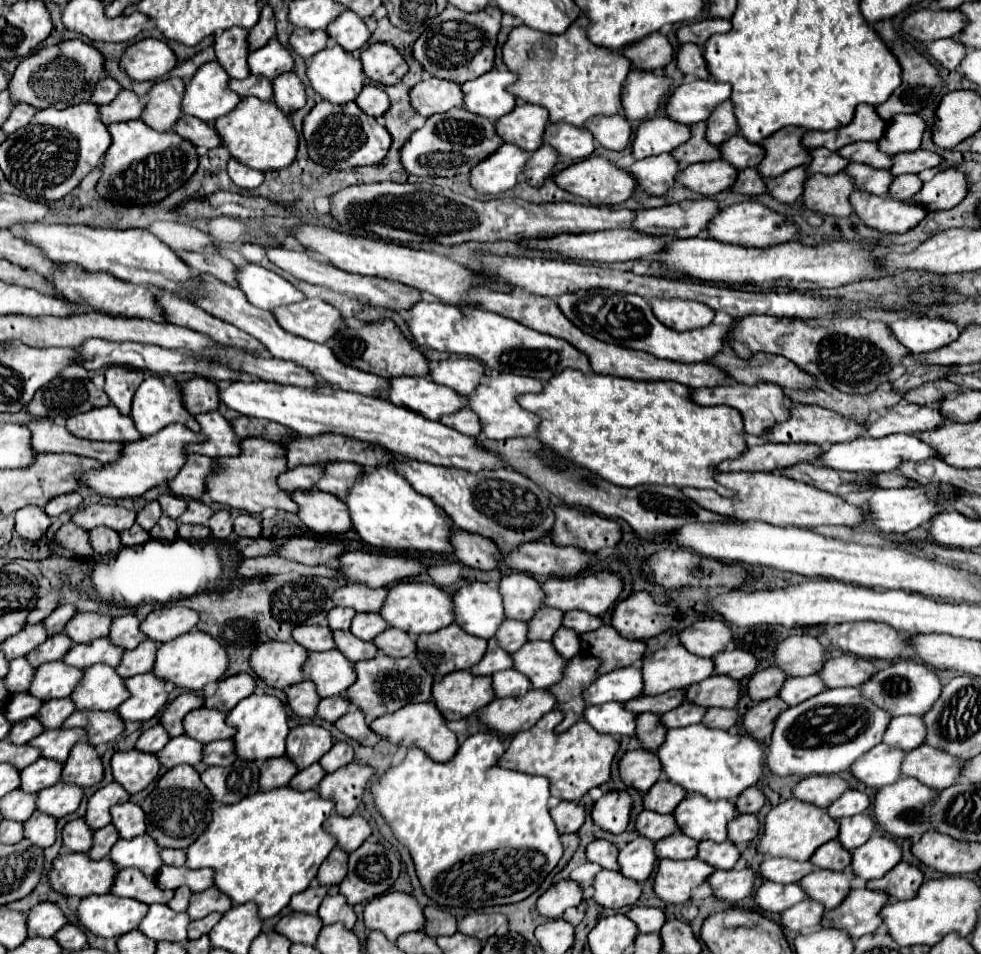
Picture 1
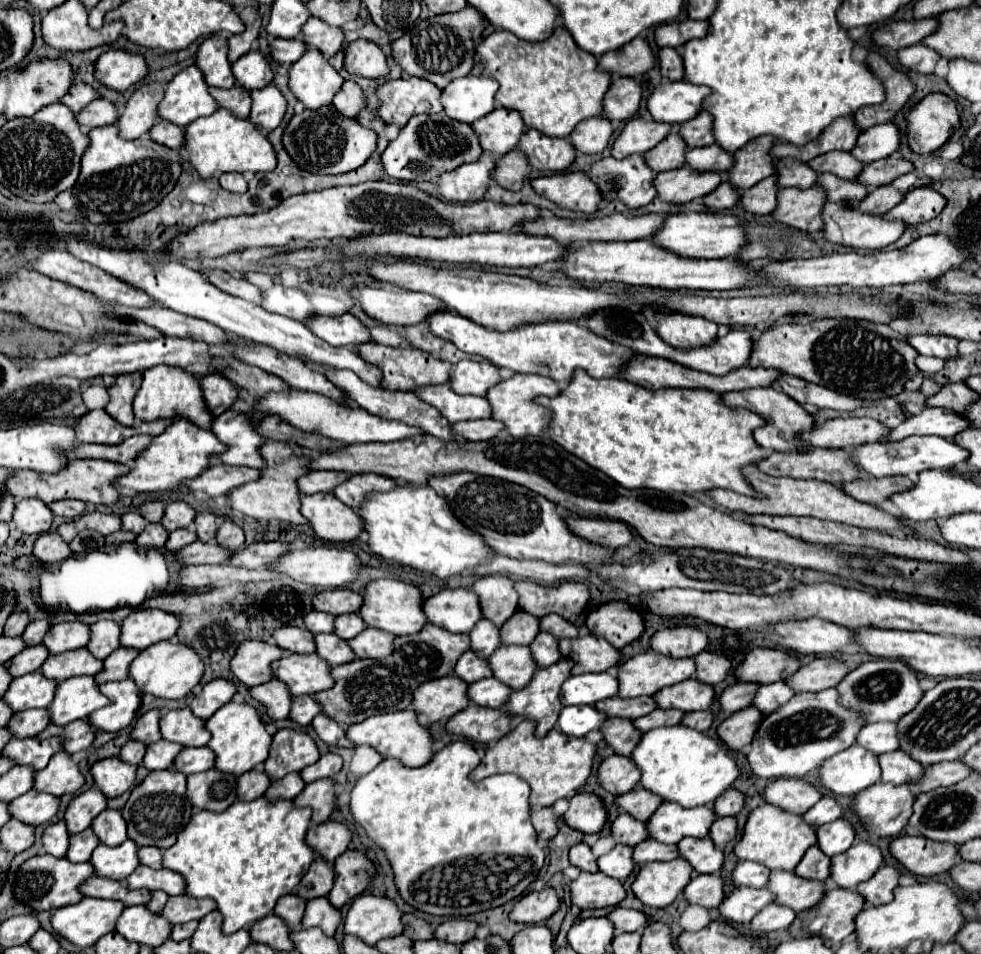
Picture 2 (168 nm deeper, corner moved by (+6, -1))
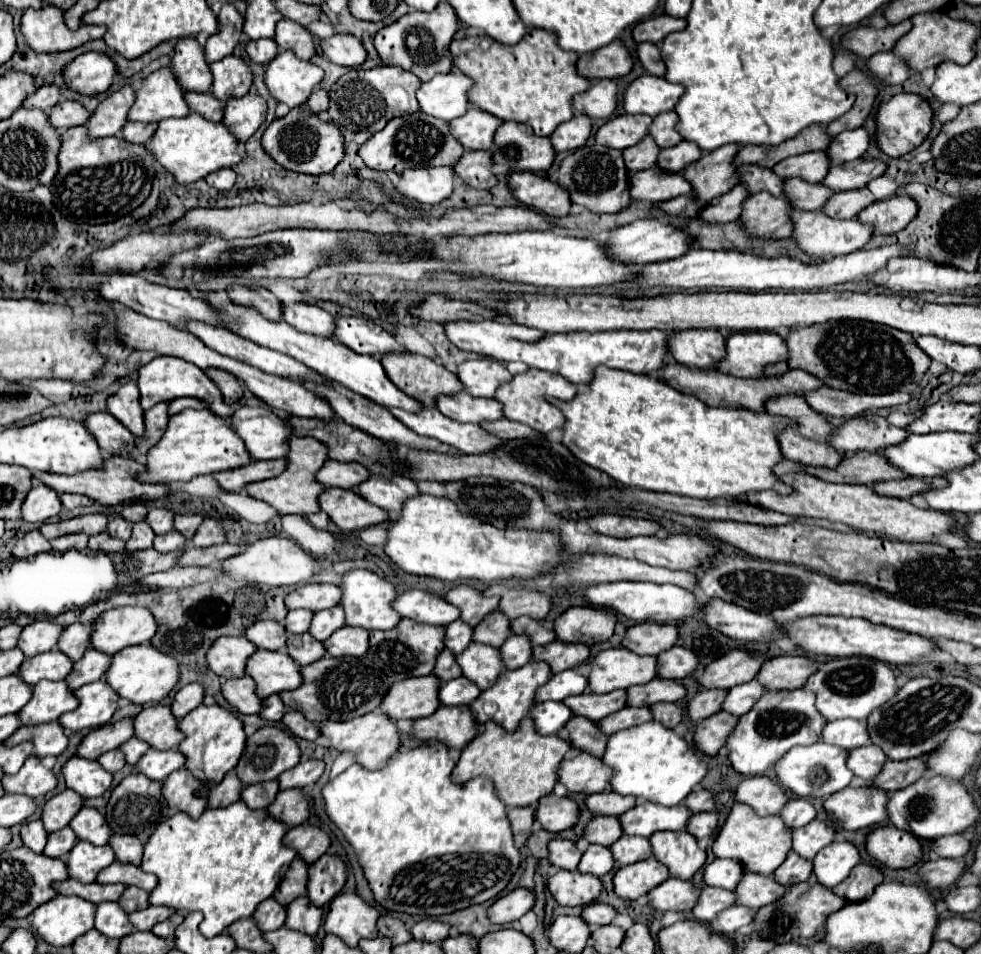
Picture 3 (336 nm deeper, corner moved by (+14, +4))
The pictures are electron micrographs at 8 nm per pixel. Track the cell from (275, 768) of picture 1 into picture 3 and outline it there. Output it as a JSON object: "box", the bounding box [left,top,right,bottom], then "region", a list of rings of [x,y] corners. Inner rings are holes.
{"box":[210,771,242,807],"region":[[[230,771],[220,785],[214,787],[214,793],[210,793],[210,807],[226,807],[230,803],[240,801],[242,793],[242,783],[238,781],[236,773]]]}

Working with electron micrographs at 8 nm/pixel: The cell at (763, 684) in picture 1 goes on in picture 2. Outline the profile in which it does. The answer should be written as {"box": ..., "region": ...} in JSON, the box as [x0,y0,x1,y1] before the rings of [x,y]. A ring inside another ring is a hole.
{"box":[718,682,758,714],"region":[[[736,682],[728,686],[718,698],[720,710],[726,714],[734,714],[742,708],[748,708],[752,704],[756,690],[758,690],[758,684],[748,684],[748,682]]]}

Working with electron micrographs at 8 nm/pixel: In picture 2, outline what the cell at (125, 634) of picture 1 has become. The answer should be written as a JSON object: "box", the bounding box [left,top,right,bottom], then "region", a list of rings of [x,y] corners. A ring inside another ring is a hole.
{"box":[86,620,120,660],"region":[[[98,620],[90,624],[90,644],[86,648],[94,658],[104,660],[116,648],[120,648],[120,624],[114,620]]]}

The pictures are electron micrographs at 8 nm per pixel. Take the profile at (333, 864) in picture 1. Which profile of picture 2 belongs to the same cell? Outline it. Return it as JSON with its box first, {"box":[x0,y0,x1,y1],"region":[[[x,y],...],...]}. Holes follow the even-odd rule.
{"box":[298,856,334,900],"region":[[[320,856],[314,858],[310,870],[304,874],[300,886],[298,886],[298,896],[304,900],[312,900],[318,896],[328,896],[332,890],[334,882],[334,868],[330,862],[322,860]]]}

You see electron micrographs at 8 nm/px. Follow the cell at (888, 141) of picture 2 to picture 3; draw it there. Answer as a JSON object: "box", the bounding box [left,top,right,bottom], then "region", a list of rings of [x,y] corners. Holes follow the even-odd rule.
{"box":[826,127,870,165],"region":[[[860,127],[854,131],[842,131],[840,135],[836,135],[826,153],[832,159],[832,165],[840,165],[846,161],[860,159],[868,151],[868,147],[870,147],[870,135],[864,127]]]}

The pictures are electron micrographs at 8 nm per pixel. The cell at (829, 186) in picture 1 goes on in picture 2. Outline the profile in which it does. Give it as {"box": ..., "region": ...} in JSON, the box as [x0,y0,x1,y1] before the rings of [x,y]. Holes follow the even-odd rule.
{"box":[772,186,826,232],"region":[[[812,186],[806,190],[780,188],[778,206],[774,208],[772,216],[780,224],[786,224],[804,232],[816,232],[822,228],[824,202],[826,202],[826,196],[818,186]]]}

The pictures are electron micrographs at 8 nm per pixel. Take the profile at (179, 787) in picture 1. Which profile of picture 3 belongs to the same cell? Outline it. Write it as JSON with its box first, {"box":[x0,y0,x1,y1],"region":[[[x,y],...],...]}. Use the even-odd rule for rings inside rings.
{"box":[106,773,168,841],"region":[[[132,773],[120,781],[120,785],[112,791],[112,797],[106,805],[106,819],[112,833],[136,835],[140,841],[148,841],[150,833],[168,817],[168,803],[162,795],[162,783],[148,779],[142,773]]]}

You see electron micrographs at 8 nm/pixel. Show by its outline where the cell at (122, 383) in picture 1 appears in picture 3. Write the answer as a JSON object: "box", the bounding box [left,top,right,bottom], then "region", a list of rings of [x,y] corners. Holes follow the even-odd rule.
{"box":[106,381,142,437],"region":[[[134,381],[122,385],[114,395],[106,401],[108,413],[112,413],[126,429],[130,429],[136,437],[142,433],[142,407],[138,403],[138,387]]]}

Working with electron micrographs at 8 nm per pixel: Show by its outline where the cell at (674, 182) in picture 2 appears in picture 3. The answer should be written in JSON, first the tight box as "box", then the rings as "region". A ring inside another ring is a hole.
{"box":[630,167,692,203],"region":[[[652,167],[630,175],[630,195],[634,201],[662,203],[688,193],[692,193],[692,183],[686,181],[682,173],[670,173]]]}

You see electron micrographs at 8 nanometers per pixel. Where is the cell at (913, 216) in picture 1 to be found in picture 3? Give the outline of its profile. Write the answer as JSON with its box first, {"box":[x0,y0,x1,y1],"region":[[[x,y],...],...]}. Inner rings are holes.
{"box":[790,209,874,259],"region":[[[792,209],[790,215],[794,217],[794,233],[792,237],[798,241],[800,249],[808,255],[816,255],[820,259],[834,257],[834,255],[846,255],[850,251],[862,249],[870,237],[874,235],[872,225],[864,225],[858,219],[832,219],[824,211],[804,211],[804,209]]]}

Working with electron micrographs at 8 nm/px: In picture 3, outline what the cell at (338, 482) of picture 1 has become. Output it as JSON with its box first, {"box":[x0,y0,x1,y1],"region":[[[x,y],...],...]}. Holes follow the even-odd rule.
{"box":[354,473,418,511],"region":[[[372,473],[354,491],[372,505],[378,505],[386,511],[398,511],[402,509],[402,501],[406,501],[406,497],[412,497],[414,493],[418,493],[418,487],[406,475],[384,477],[384,475]]]}

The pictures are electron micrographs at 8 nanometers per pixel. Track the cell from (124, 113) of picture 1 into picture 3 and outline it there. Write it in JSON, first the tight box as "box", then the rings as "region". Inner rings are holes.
{"box":[50,101,92,131],"region":[[[60,101],[50,111],[50,123],[56,129],[64,131],[64,129],[70,129],[70,127],[76,127],[76,125],[86,125],[90,115],[92,113],[78,101]]]}

